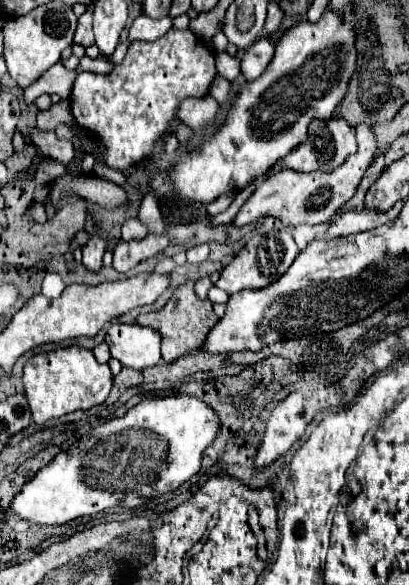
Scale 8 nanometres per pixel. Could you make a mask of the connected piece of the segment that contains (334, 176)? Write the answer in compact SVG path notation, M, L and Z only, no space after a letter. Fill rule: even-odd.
M358 124L356 128L356 138L358 138L358 152L332 172L296 172L290 168L284 168L270 180L264 180L258 184L256 192L250 196L250 200L240 208L240 212L234 218L236 226L244 226L254 222L256 218L268 214L274 218L280 218L284 226L298 226L298 224L326 224L342 204L346 204L358 190L366 170L374 162L378 154L378 138L372 132L368 124Z

